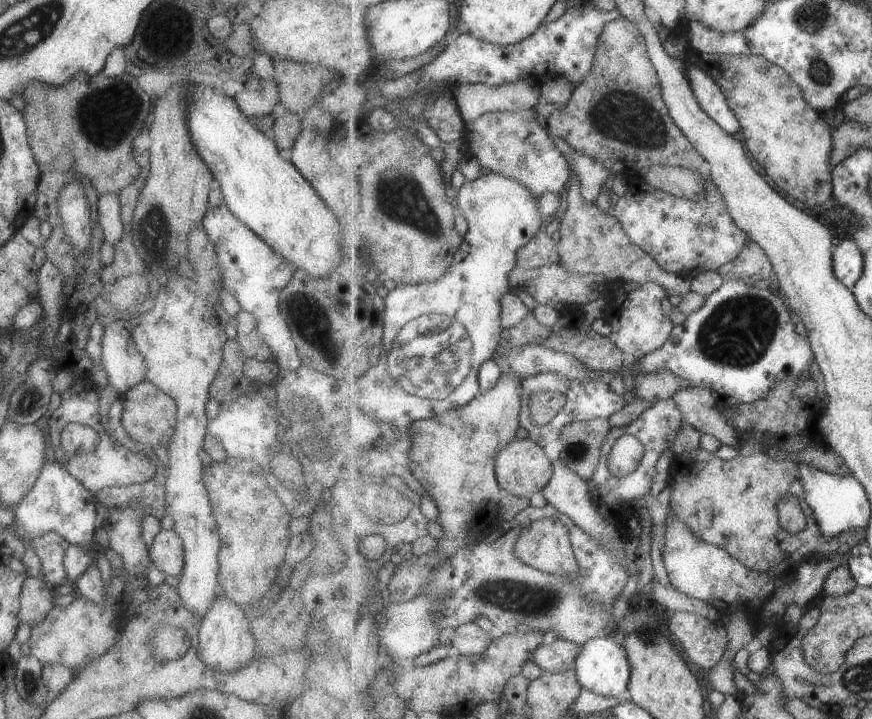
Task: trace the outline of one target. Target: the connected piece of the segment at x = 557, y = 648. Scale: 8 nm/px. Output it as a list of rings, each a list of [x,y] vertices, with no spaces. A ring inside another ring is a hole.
[[[558,638],[551,644],[541,646],[534,652],[535,662],[541,666],[542,672],[559,674],[575,666],[582,645],[575,641]]]

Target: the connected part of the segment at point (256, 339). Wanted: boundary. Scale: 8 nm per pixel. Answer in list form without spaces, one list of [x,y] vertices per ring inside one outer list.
[[[240,311],[236,317],[238,324],[236,342],[239,344],[241,353],[247,359],[273,362],[269,346],[262,340],[257,329],[256,319],[246,311]]]

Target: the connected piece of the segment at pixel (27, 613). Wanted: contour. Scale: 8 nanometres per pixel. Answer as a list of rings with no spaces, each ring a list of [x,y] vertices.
[[[27,576],[19,596],[18,624],[31,628],[40,624],[53,606],[51,594],[52,588],[41,577]]]

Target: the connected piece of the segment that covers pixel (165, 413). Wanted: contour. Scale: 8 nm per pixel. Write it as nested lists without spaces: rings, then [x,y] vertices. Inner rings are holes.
[[[142,381],[137,385],[134,385],[129,391],[126,391],[122,396],[119,396],[119,400],[122,406],[122,414],[120,415],[120,420],[123,429],[128,432],[128,434],[134,438],[135,441],[143,443],[147,447],[154,449],[158,444],[163,445],[166,449],[166,444],[171,439],[172,431],[174,428],[174,415],[176,407],[161,390],[158,390],[151,382]]]

